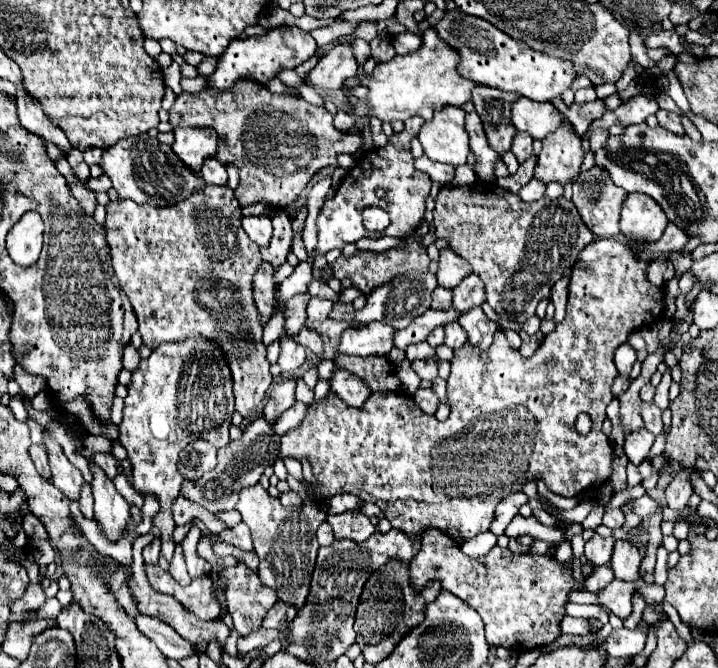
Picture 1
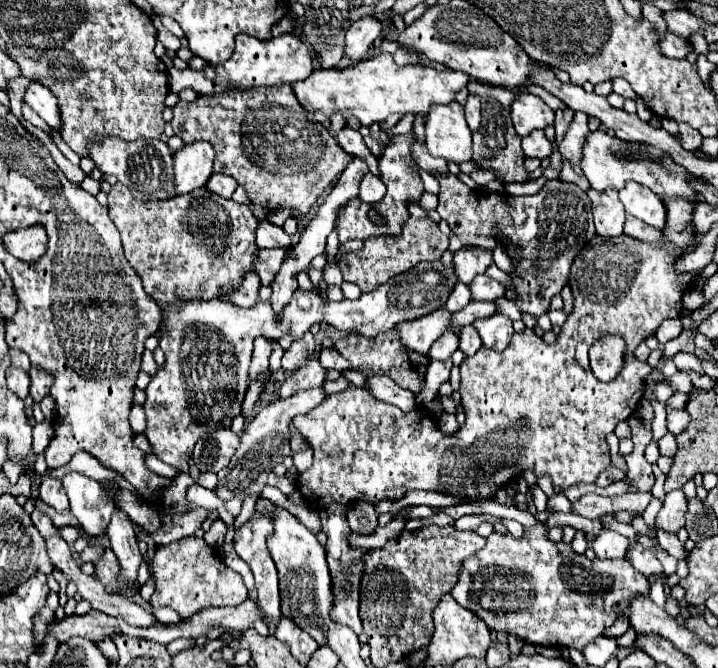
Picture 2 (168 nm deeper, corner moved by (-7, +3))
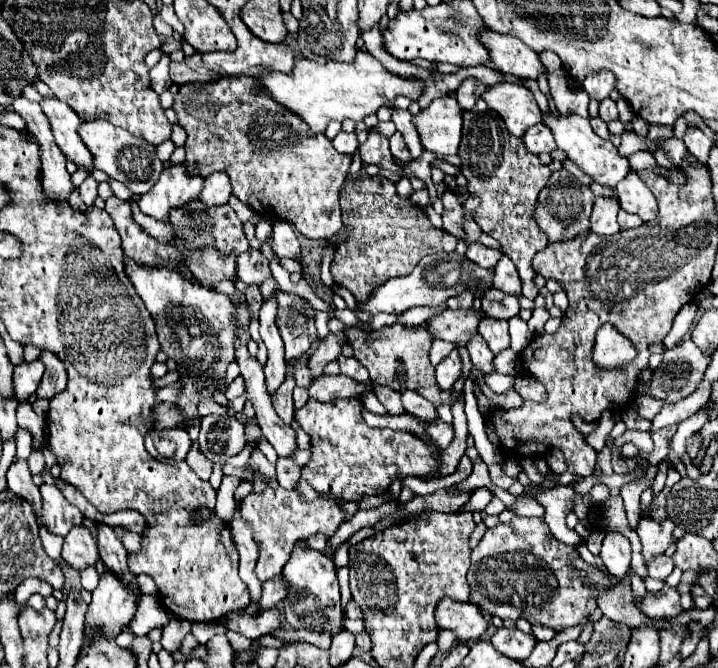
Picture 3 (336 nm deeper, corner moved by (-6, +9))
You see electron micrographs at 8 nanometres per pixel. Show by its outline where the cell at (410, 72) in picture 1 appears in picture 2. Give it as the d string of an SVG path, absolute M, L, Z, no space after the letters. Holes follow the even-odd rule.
M378 53L374 55L372 59L366 59L366 61L358 61L350 67L344 67L344 69L314 69L310 73L310 77L306 81L298 81L298 83L292 83L292 89L294 89L294 95L298 99L298 103L306 109L306 111L320 111L324 113L328 119L336 113L342 113L346 119L348 117L356 117L360 121L360 125L368 127L372 123L382 123L388 115L392 113L422 113L426 115L430 105L434 103L452 103L454 101L454 95L466 87L468 83L468 77L464 73L458 73L458 71L436 71L432 67L420 67L420 65L404 65L404 67L398 67L392 59L390 53Z

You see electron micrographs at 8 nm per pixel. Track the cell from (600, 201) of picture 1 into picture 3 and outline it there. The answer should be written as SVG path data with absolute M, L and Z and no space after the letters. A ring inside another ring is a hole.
M595 197L593 213L591 213L591 231L599 235L615 235L621 231L617 223L617 213L619 213L619 203L617 197Z

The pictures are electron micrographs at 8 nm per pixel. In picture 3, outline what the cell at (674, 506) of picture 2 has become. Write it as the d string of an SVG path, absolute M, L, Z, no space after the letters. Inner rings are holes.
M653 517L639 521L637 535L641 537L645 561L665 553L665 549L673 543L673 529L675 529L675 523L669 521L667 517L663 521L655 521Z

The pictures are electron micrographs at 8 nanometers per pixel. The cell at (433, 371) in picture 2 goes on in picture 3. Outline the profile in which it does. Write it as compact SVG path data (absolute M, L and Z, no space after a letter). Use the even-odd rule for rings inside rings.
M453 349L437 367L435 367L435 379L437 385L445 391L451 389L451 385L461 377L461 359L457 349Z

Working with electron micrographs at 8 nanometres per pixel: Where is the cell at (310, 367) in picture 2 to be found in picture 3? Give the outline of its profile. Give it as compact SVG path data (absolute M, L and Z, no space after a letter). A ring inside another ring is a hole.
M329 333L321 343L319 347L309 355L307 359L307 367L311 369L313 377L319 377L323 375L323 369L327 363L335 361L341 353L341 347L347 343L345 339L345 333Z

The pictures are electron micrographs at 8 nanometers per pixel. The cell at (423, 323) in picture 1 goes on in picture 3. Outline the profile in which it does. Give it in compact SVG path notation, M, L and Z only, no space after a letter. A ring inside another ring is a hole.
M489 289L485 295L483 295L483 311L489 315L489 317L495 317L495 319L511 319L519 313L519 303L513 295L505 295L503 291L497 291L497 289Z

